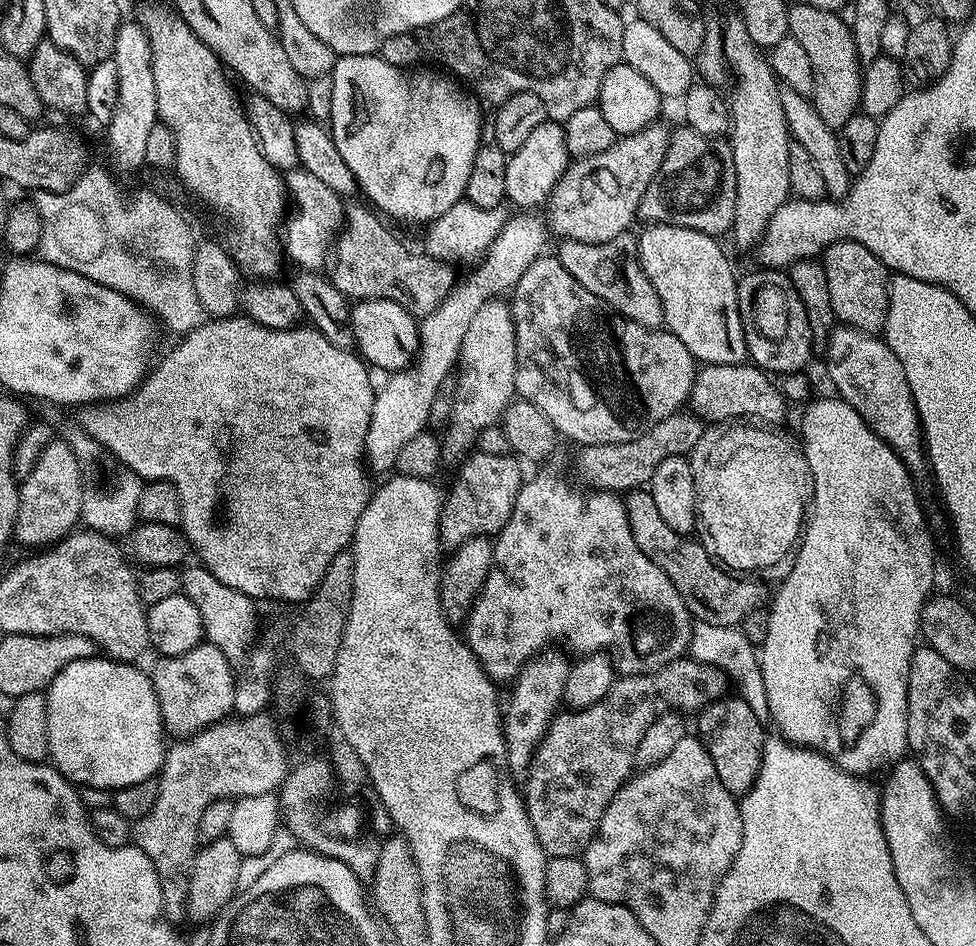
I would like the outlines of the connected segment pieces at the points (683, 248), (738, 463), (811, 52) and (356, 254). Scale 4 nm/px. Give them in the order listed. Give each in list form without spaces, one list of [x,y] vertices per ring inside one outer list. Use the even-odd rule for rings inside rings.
[[[648,224],[644,233],[639,233],[636,242],[636,253],[640,255],[640,265],[646,274],[646,278],[650,278],[650,282],[654,286],[654,290],[658,290],[658,298],[662,302],[662,310],[664,311],[664,324],[667,331],[673,332],[680,339],[682,346],[686,346],[686,350],[690,350],[690,354],[701,365],[706,364],[743,364],[749,359],[748,347],[746,346],[746,338],[742,330],[742,318],[738,310],[738,298],[736,297],[736,286],[738,283],[737,273],[732,273],[732,264],[728,261],[726,253],[720,249],[721,241],[714,236],[707,236],[705,232],[699,232],[693,228],[683,228],[682,226],[674,226],[673,224]]]
[[[716,422],[705,427],[702,438],[698,438],[698,446],[690,454],[692,461],[692,473],[694,474],[694,486],[696,487],[696,532],[700,544],[706,551],[725,568],[733,573],[747,578],[767,578],[776,576],[783,578],[788,575],[788,569],[792,561],[796,559],[796,549],[800,542],[802,529],[806,523],[806,505],[812,499],[812,475],[810,466],[804,457],[803,447],[795,439],[776,432],[772,426],[757,426],[752,422]]]
[[[793,3],[788,9],[788,35],[798,38],[798,43],[806,49],[806,54],[810,58],[810,67],[814,69],[814,90],[811,99],[816,105],[818,114],[822,114],[822,122],[839,130],[846,122],[850,122],[852,116],[857,115],[864,85],[862,65],[854,46],[849,21],[845,17],[843,20],[836,12],[818,10],[818,6],[798,6]]]
[[[349,203],[344,209],[344,226],[340,229],[334,247],[330,253],[330,279],[349,301],[359,302],[362,300],[389,300],[398,302],[408,312],[417,318],[423,318],[428,312],[432,312],[450,294],[452,285],[458,279],[456,268],[451,263],[436,260],[427,255],[423,250],[415,252],[407,248],[390,229],[389,225],[367,203]]]

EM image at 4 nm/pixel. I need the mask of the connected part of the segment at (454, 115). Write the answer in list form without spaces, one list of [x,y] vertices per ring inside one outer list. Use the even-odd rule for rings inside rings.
[[[379,54],[370,56],[337,55],[336,65],[330,73],[334,82],[334,110],[330,121],[330,131],[334,138],[334,146],[338,146],[338,154],[342,154],[346,166],[350,166],[350,174],[354,174],[357,189],[361,193],[364,191],[365,197],[363,196],[363,199],[377,213],[383,214],[389,221],[405,220],[408,224],[428,226],[444,214],[450,206],[454,206],[455,203],[465,199],[470,172],[474,167],[474,158],[478,154],[481,144],[482,115],[480,116],[480,112],[482,113],[482,105],[475,96],[465,91],[459,83],[456,83],[457,85],[452,84],[453,77],[451,75],[443,74],[444,76],[439,76],[436,72],[416,71],[420,70],[409,70],[408,68],[400,68],[398,65],[391,65],[384,61]]]

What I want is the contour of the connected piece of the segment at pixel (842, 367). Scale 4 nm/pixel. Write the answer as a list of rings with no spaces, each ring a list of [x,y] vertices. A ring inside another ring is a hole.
[[[837,326],[828,333],[826,351],[828,351],[828,376],[832,379],[833,386],[836,387],[835,395],[850,406],[854,406],[858,414],[862,414],[866,426],[870,426],[870,430],[874,430],[878,438],[885,440],[899,454],[909,472],[927,473],[929,467],[924,451],[924,434],[920,430],[918,410],[914,406],[914,394],[910,394],[910,382],[906,382],[902,362],[898,362],[894,350],[890,350],[890,346],[879,335],[863,332],[857,328]]]

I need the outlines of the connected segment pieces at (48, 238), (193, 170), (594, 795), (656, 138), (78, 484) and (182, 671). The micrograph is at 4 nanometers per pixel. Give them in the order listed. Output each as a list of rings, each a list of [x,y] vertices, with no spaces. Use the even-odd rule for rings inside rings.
[[[92,166],[64,192],[35,193],[34,203],[38,206],[38,214],[42,214],[42,238],[38,252],[47,264],[74,270],[74,274],[82,274],[90,278],[90,282],[118,290],[147,309],[175,334],[192,332],[204,324],[206,313],[202,302],[198,302],[192,273],[198,240],[192,237],[187,218],[166,197],[156,192],[136,192],[127,204],[111,174]]]
[[[164,4],[142,5],[138,22],[150,38],[154,90],[158,93],[158,120],[174,134],[175,175],[180,175],[185,190],[194,199],[201,200],[208,208],[213,208],[228,223],[233,234],[226,239],[226,247],[232,253],[232,261],[245,277],[279,277],[282,240],[275,224],[276,220],[283,221],[286,216],[285,177],[262,154],[260,143],[256,140],[256,131],[248,121],[245,105],[232,89],[233,81],[226,75],[224,63],[212,53],[206,42],[202,42],[202,38],[198,38],[189,30],[187,22],[175,8]]]
[[[681,658],[662,666],[657,672],[620,676],[610,686],[606,698],[598,698],[594,706],[557,712],[530,762],[523,781],[525,784],[522,784],[524,805],[528,808],[528,817],[545,857],[580,856],[588,847],[602,814],[606,814],[606,806],[610,806],[610,798],[614,798],[628,777],[633,775],[638,742],[642,742],[642,734],[646,734],[654,718],[667,712],[699,713],[700,709],[725,695],[729,688],[729,677],[720,668],[691,658]]]
[[[657,122],[629,136],[621,136],[602,154],[572,160],[546,201],[546,223],[551,235],[565,240],[601,244],[625,235],[637,219],[646,186],[666,158],[670,128]]]
[[[54,438],[42,450],[34,470],[30,470],[30,478],[19,481],[20,497],[18,498],[18,514],[16,515],[16,530],[14,533],[15,543],[25,544],[28,550],[44,550],[57,544],[64,539],[69,532],[73,531],[81,523],[83,496],[86,491],[82,465],[64,438]]]
[[[202,642],[194,646],[194,650],[186,650],[186,654],[160,656],[157,661],[150,668],[150,675],[164,731],[169,737],[190,737],[233,715],[236,686],[234,664],[226,658],[226,654],[222,654],[222,650],[218,650],[218,646]]]

